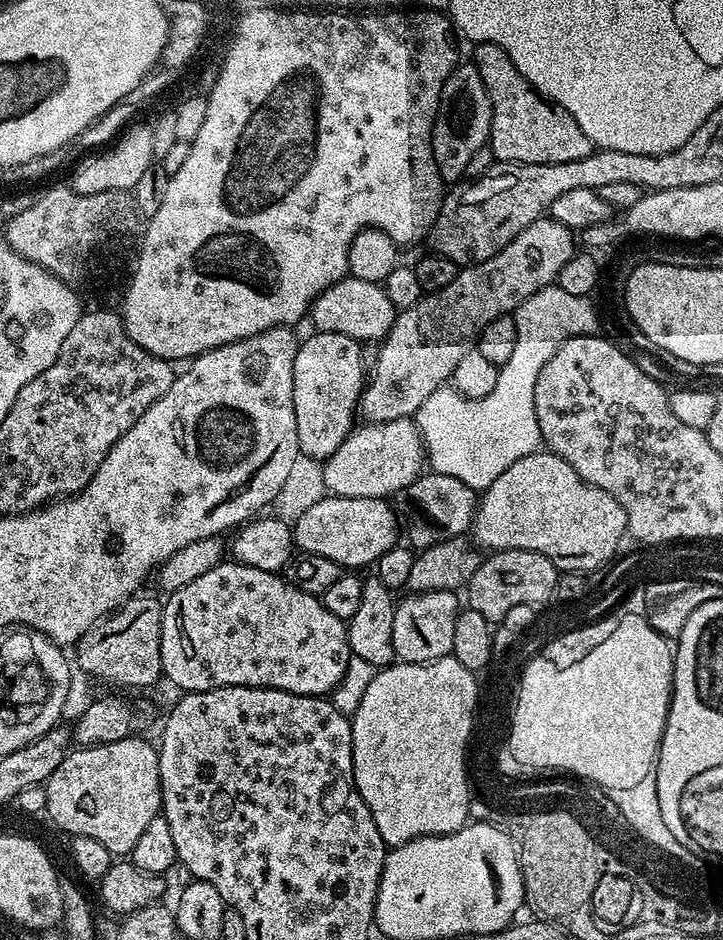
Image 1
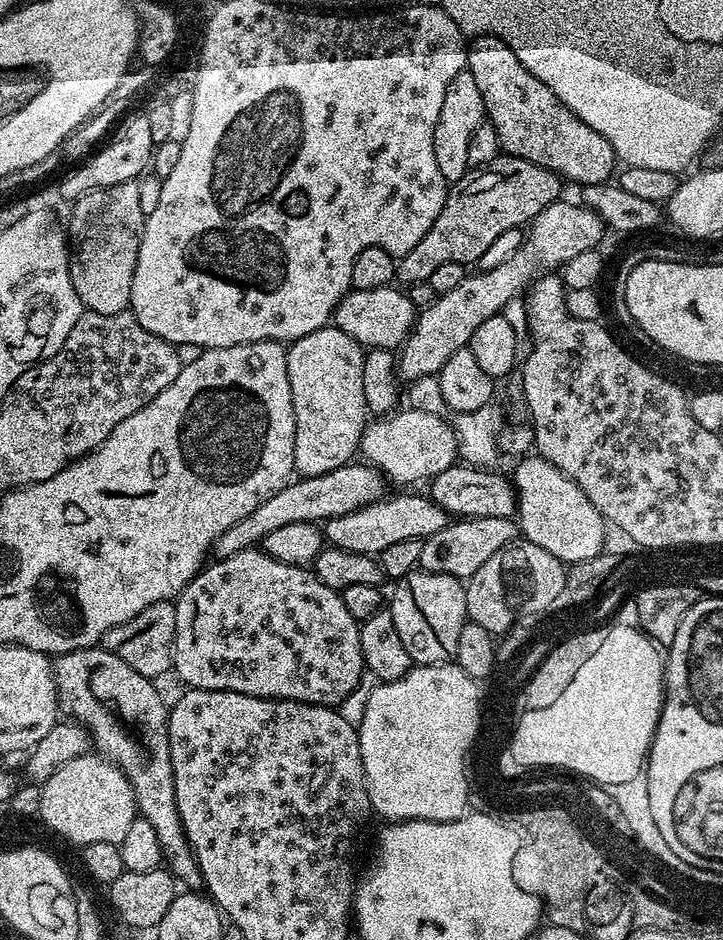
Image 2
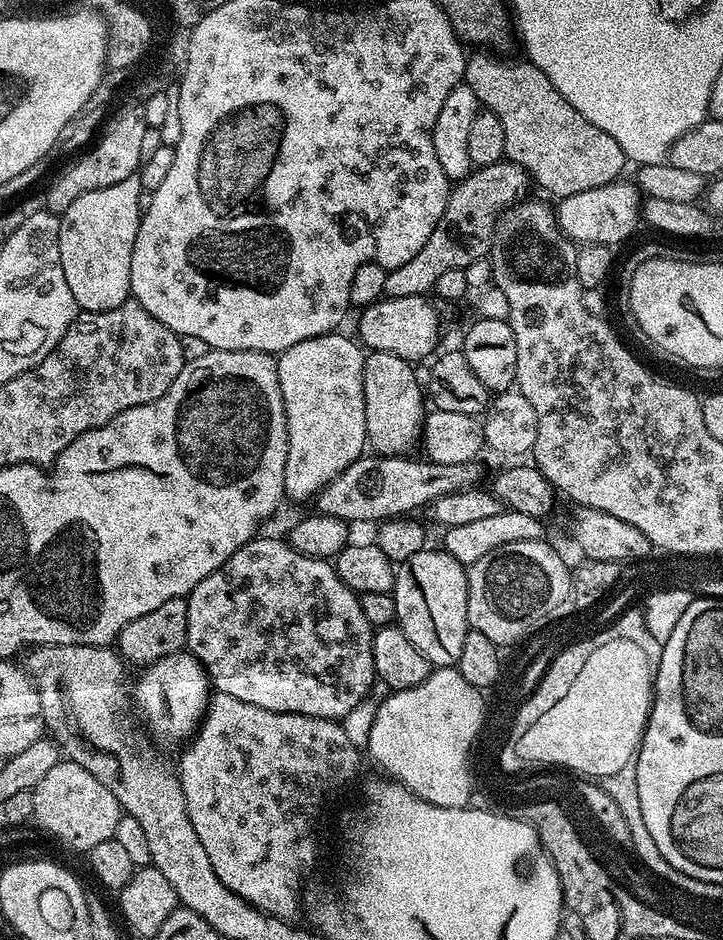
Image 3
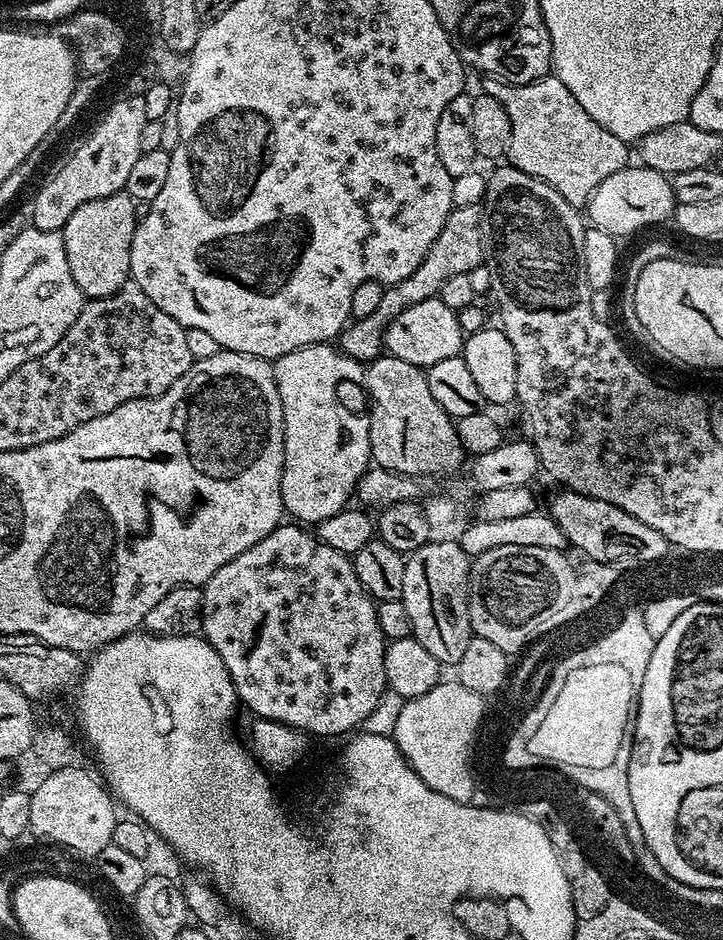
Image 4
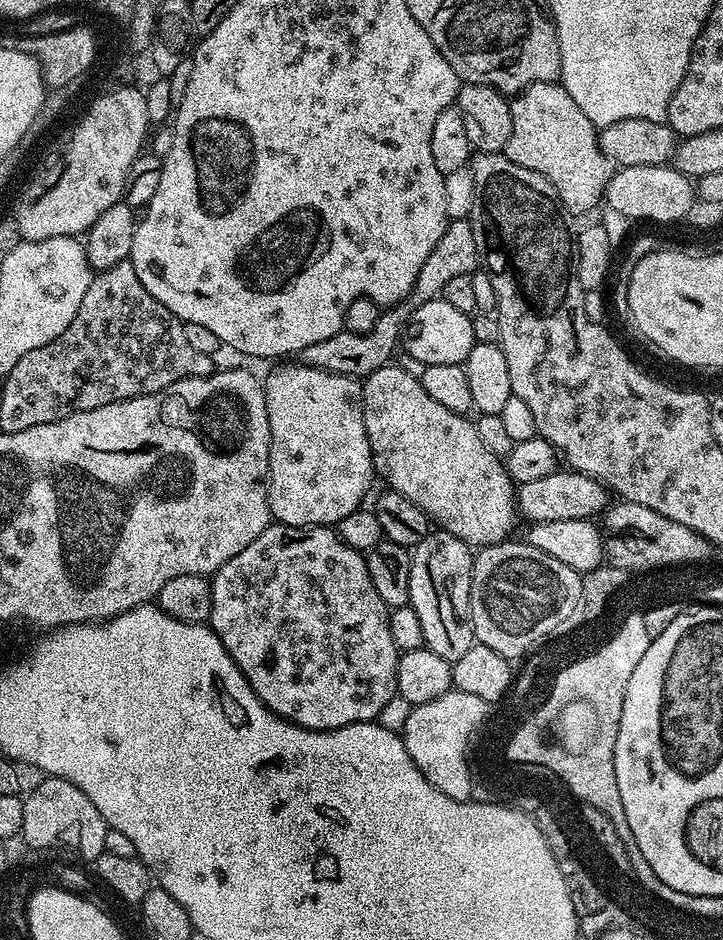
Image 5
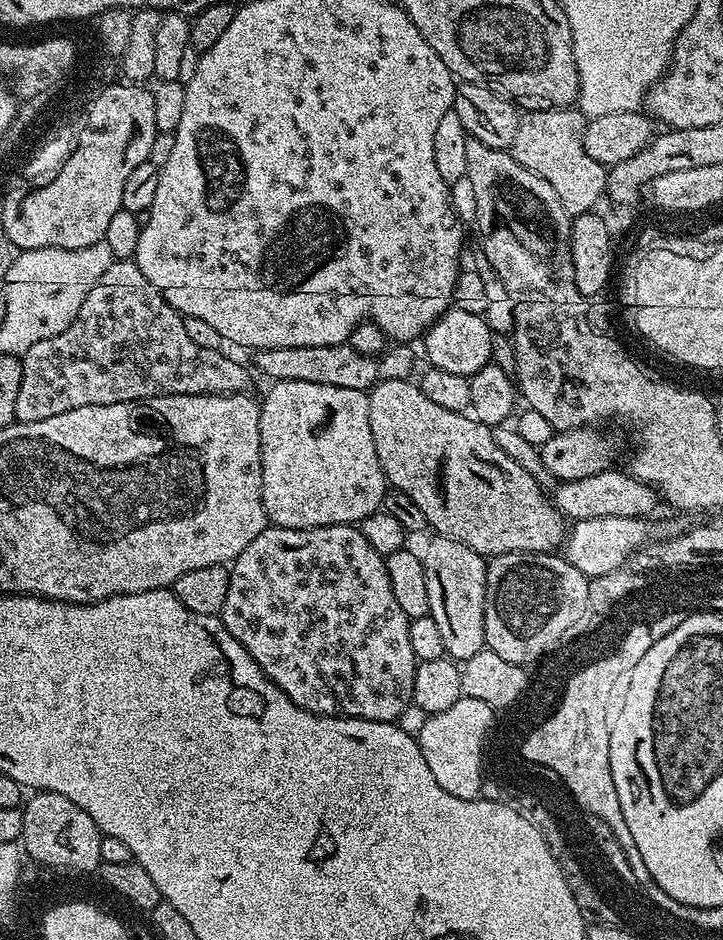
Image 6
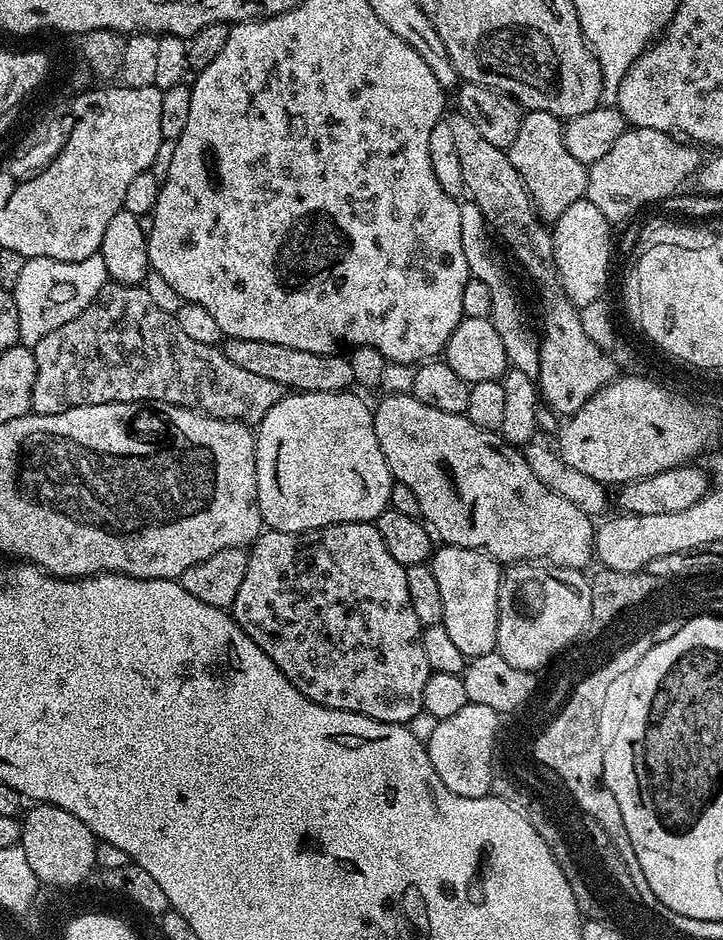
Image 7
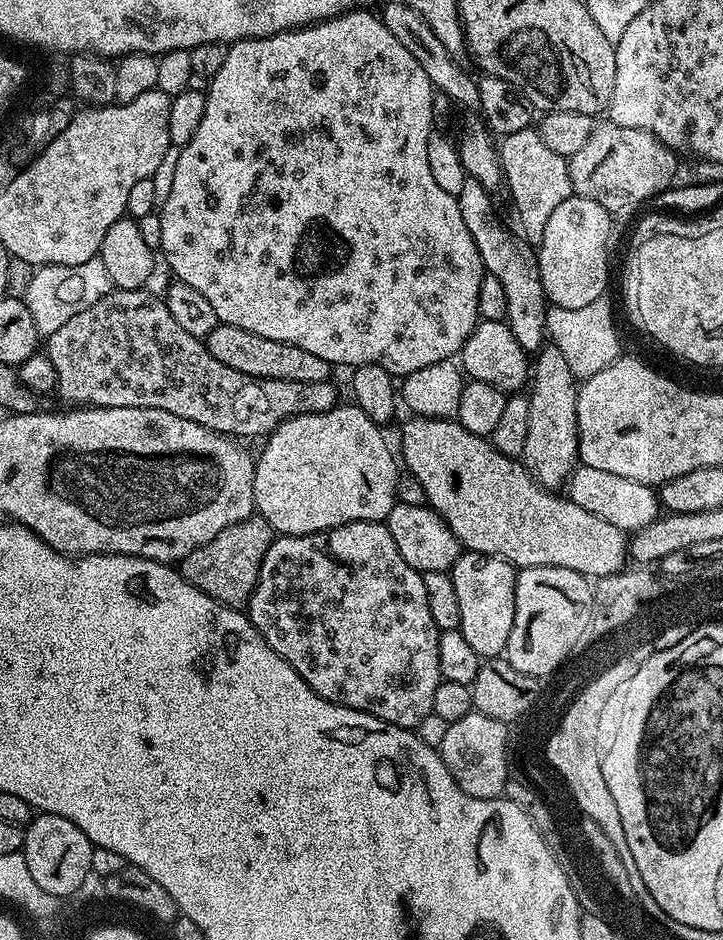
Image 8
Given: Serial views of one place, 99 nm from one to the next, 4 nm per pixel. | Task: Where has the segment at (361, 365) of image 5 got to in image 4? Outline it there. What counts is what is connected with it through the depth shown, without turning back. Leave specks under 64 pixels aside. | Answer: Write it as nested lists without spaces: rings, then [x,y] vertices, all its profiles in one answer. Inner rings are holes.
[[[464,204],[453,207],[452,212],[446,218],[446,226],[434,238],[434,246],[426,250],[426,258],[418,265],[418,270],[410,274],[410,278],[402,278],[402,282],[389,284],[385,287],[382,299],[374,309],[370,318],[352,320],[338,337],[340,351],[350,358],[361,362],[371,362],[379,358],[385,351],[384,331],[386,326],[402,310],[410,310],[410,306],[418,306],[418,302],[426,302],[431,296],[439,296],[442,290],[442,282],[446,278],[454,278],[454,274],[472,274],[475,268],[481,267],[484,251],[482,250],[482,238],[480,237],[481,209],[472,204]]]

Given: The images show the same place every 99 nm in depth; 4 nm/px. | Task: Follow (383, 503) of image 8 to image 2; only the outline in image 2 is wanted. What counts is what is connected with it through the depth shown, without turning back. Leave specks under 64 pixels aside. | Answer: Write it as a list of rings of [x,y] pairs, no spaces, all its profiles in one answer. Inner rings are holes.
[[[325,326],[291,341],[286,351],[296,423],[296,472],[305,478],[338,470],[359,453],[360,439],[370,423],[366,390],[362,390],[365,349],[341,328]]]

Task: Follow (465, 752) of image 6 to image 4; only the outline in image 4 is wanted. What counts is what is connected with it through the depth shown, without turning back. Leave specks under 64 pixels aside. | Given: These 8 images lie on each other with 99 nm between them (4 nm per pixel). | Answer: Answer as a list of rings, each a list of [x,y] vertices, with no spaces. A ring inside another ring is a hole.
[[[441,682],[434,690],[426,690],[413,700],[405,700],[402,714],[398,714],[398,726],[394,733],[400,753],[407,758],[408,765],[433,788],[446,798],[467,804],[473,793],[473,785],[464,767],[465,749],[480,714],[480,703],[474,690],[468,690],[459,682]]]

